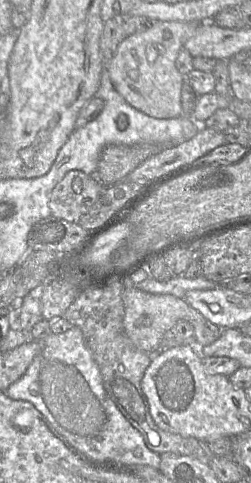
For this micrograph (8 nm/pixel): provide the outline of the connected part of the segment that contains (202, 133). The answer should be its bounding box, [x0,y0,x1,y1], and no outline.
[124,126,227,184]

